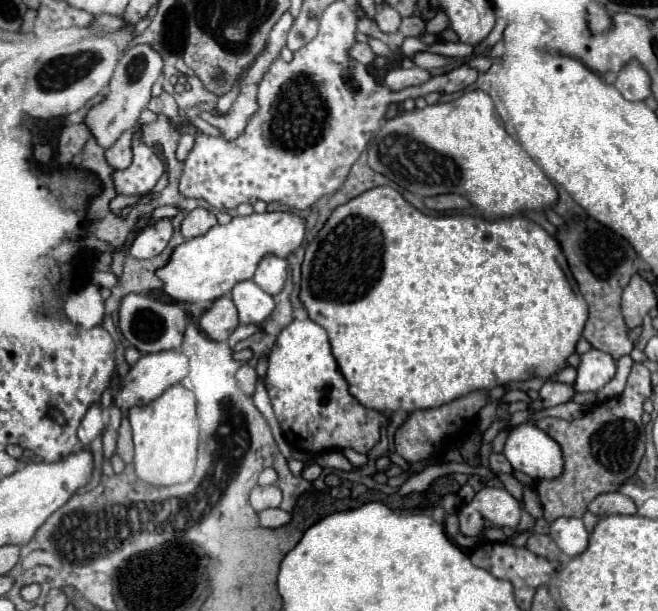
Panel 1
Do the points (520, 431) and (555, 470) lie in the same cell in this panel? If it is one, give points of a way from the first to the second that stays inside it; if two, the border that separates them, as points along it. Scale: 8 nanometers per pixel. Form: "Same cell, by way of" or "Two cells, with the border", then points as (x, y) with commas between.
Same cell, by way of (556, 462)

